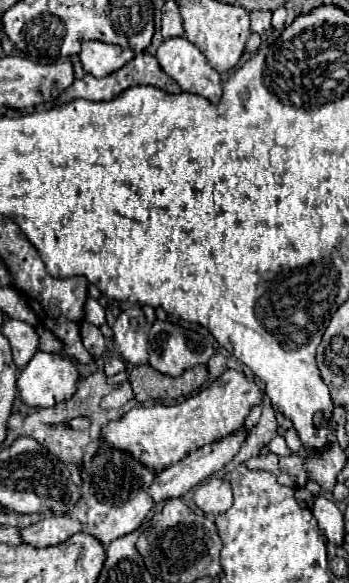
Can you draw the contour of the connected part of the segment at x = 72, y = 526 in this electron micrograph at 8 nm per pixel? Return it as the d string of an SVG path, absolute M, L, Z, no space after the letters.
M47 516L23 528L21 536L23 536L23 542L37 546L37 548L45 548L45 546L61 544L81 530L83 530L81 522L71 516Z

